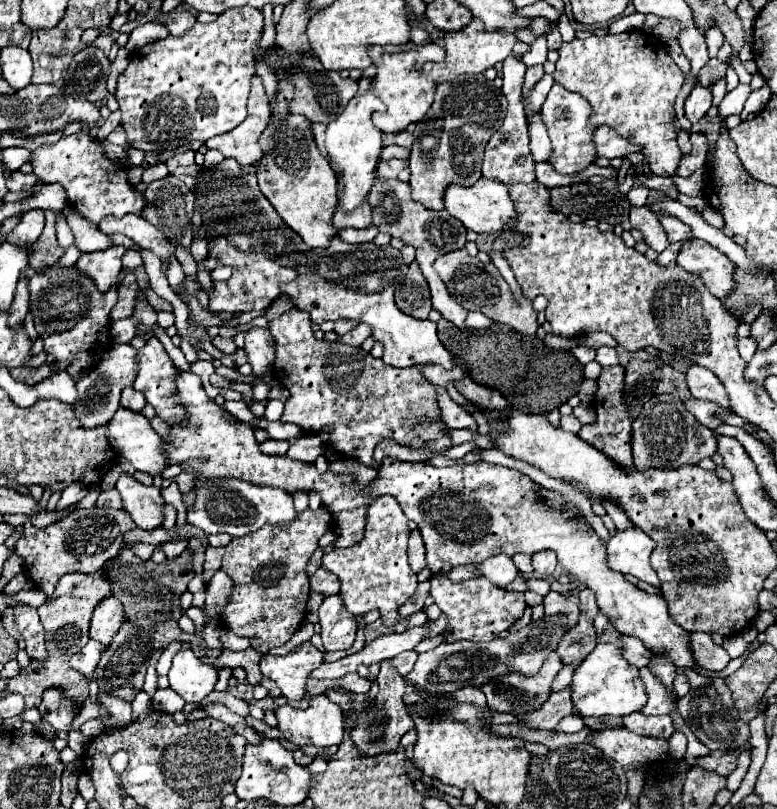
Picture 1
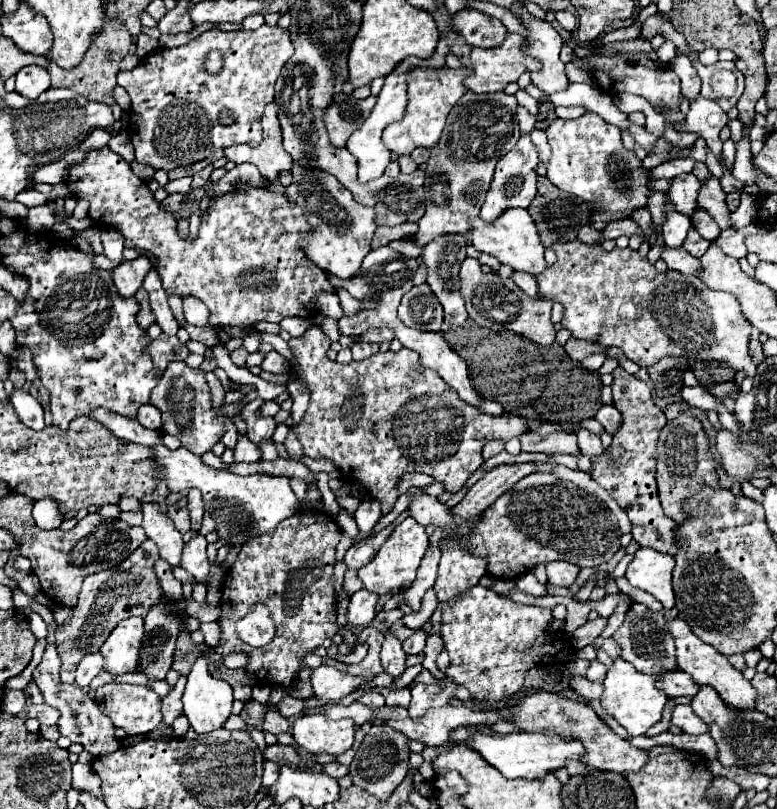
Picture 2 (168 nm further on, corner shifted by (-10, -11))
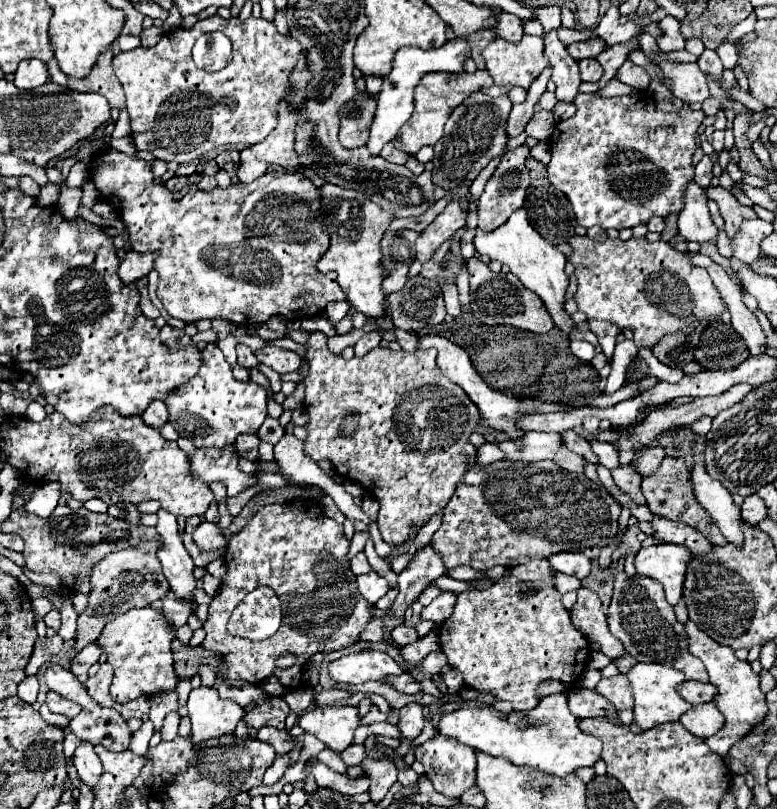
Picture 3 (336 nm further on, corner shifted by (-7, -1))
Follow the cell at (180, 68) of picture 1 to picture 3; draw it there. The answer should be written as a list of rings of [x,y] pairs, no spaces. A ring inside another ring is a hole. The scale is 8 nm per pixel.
[[[218,15],[198,21],[192,29],[180,27],[176,31],[168,31],[150,49],[136,47],[132,51],[124,51],[116,55],[112,67],[126,93],[126,103],[128,103],[126,109],[130,115],[132,141],[136,149],[150,151],[156,159],[162,159],[166,163],[176,161],[180,165],[186,165],[192,159],[212,149],[218,149],[222,145],[260,143],[276,127],[276,105],[284,99],[284,93],[290,87],[288,75],[298,55],[300,55],[300,43],[290,35],[278,33],[276,27],[268,21],[256,17],[238,21],[238,17],[222,19]],[[212,31],[220,31],[228,35],[228,39],[232,41],[232,61],[222,71],[206,73],[194,65],[190,49],[200,35]]]

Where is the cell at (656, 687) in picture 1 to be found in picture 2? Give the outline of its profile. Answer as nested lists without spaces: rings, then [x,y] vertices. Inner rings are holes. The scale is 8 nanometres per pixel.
[[[675,705],[671,723],[677,725],[683,733],[689,733],[689,735],[703,735],[703,733],[709,731],[707,723],[693,713],[691,705]]]

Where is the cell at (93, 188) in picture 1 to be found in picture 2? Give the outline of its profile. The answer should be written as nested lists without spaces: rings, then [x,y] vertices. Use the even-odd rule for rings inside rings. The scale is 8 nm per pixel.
[[[109,147],[93,149],[83,163],[71,165],[67,185],[79,199],[91,203],[89,217],[99,223],[99,227],[119,229],[125,235],[125,247],[155,257],[157,267],[161,267],[157,273],[167,295],[193,295],[201,299],[209,309],[209,327],[253,327],[257,321],[279,323],[285,317],[313,317],[317,295],[323,291],[335,293],[327,275],[315,267],[301,249],[303,235],[311,233],[311,225],[303,211],[299,211],[299,205],[291,203],[283,193],[267,191],[267,185],[239,185],[225,195],[213,197],[201,217],[199,235],[195,239],[177,233],[177,219],[161,211],[161,203],[153,197],[147,183],[139,179],[129,163]]]

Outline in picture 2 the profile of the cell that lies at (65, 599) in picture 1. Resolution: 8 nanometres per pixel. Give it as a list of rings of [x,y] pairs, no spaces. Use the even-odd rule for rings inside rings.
[[[147,539],[143,545],[137,547],[131,559],[125,559],[123,563],[115,567],[109,567],[109,569],[103,569],[99,573],[85,577],[73,617],[69,619],[69,623],[57,627],[55,631],[57,651],[61,655],[61,681],[63,683],[75,683],[75,669],[79,661],[83,659],[83,655],[99,651],[101,643],[119,625],[119,621],[133,617],[133,615],[145,617],[149,609],[163,599],[163,589],[153,569],[157,559],[159,559],[159,549],[155,547],[155,543]]]

